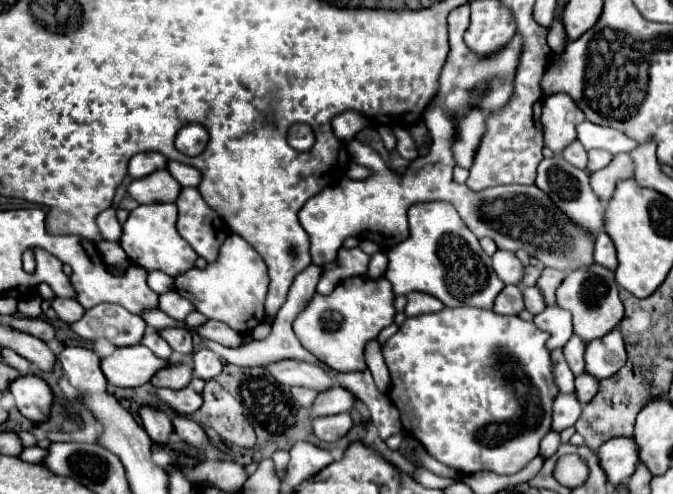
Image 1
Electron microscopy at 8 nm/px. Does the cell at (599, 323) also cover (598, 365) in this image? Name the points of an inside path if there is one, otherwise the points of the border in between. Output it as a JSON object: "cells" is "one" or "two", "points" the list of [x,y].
{"cells":"two","points":[[586,344],[589,344],[591,341],[594,341],[595,339],[605,337],[607,333],[610,333],[611,331],[613,331],[613,329],[618,328]]}

